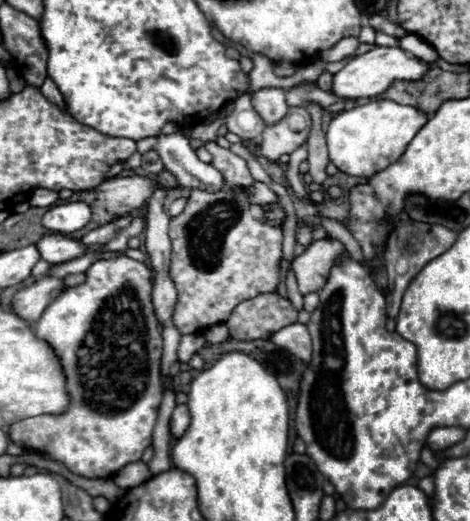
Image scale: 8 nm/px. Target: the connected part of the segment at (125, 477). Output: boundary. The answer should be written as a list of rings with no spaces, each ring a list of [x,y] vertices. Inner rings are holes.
[[[138,462],[138,464],[128,464],[124,466],[120,472],[114,474],[114,482],[122,488],[122,490],[130,490],[134,486],[140,486],[142,482],[146,482],[150,478],[150,470],[144,462]]]

